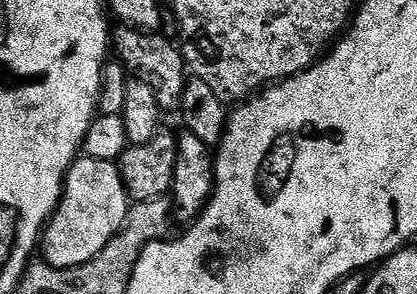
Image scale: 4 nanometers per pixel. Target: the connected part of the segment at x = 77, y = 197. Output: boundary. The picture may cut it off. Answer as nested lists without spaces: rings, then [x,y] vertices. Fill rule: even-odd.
[[[83,154],[73,161],[63,179],[63,197],[41,237],[41,256],[54,268],[80,268],[105,246],[127,223],[129,197],[120,165],[113,160],[98,160]]]

